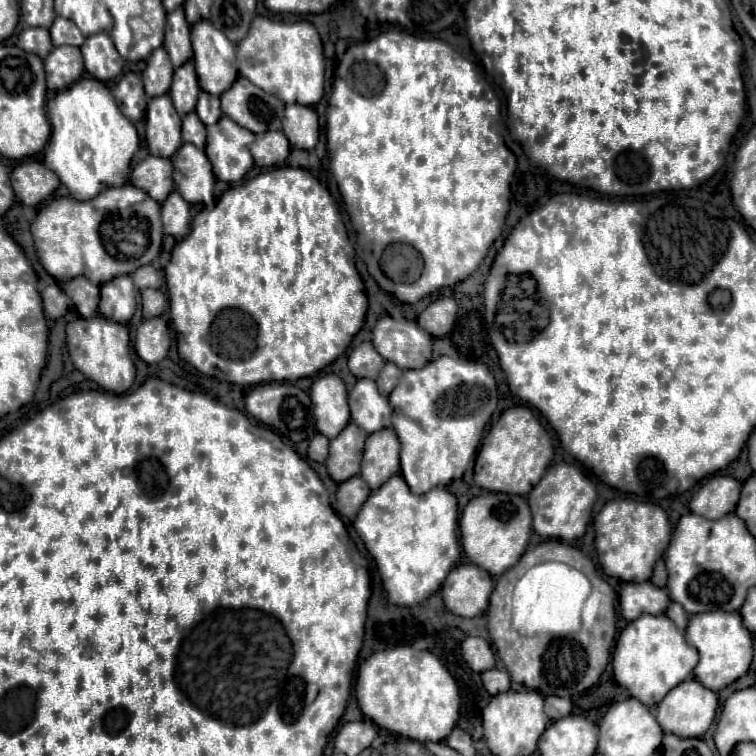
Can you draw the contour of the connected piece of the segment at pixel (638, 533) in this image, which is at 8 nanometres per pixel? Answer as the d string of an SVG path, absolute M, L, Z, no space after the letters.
M628 498L610 500L594 518L596 552L604 574L620 578L624 582L646 582L652 576L654 564L662 558L670 542L670 522L666 512L648 502L636 502Z

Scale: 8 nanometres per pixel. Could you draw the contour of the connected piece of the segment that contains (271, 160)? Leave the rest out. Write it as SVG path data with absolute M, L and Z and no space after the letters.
M262 132L256 136L252 144L252 156L258 168L270 168L278 162L284 162L290 154L290 142L286 140L284 132Z

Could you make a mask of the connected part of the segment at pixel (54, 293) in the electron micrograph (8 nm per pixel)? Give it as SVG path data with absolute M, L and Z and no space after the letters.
M58 284L44 288L42 300L44 300L44 314L48 320L58 320L68 312L70 298L64 294L64 290Z

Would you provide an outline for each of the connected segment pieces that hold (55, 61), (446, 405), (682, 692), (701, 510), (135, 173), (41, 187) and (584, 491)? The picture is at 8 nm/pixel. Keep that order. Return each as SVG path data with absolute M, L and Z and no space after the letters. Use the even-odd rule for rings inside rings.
M76 46L54 48L48 54L48 58L44 60L44 68L46 68L46 80L48 80L50 90L68 88L84 72L84 62L82 62L80 48L76 48Z
M440 356L420 370L402 372L400 384L390 394L390 406L394 410L392 426L402 446L402 476L414 494L426 494L430 488L462 478L496 404L496 380L480 362Z
M686 678L678 686L674 686L666 694L666 698L658 704L656 718L662 730L668 734L676 734L678 738L700 738L712 726L716 708L718 708L718 696L712 690L698 684L696 678Z
M712 476L692 496L690 510L710 520L722 518L736 510L740 488L742 484L732 476Z
M148 156L144 158L130 174L130 184L136 188L142 188L154 200L164 202L166 196L174 190L174 180L172 180L172 162L160 156ZM164 178L166 178L166 190L164 190Z
M24 162L12 170L12 188L26 206L38 206L60 186L58 176L42 162Z
M554 464L542 476L542 480L528 494L528 504L534 516L534 532L542 538L556 538L572 542L584 536L592 518L592 506L596 500L594 484L572 464Z

